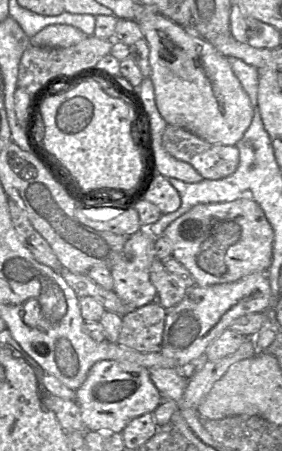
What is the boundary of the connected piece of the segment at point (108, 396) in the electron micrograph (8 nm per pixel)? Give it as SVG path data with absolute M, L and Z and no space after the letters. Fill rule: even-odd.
M101 360L90 369L84 383L76 390L76 402L87 430L122 433L127 425L143 414L154 412L163 401L148 368L129 361Z

